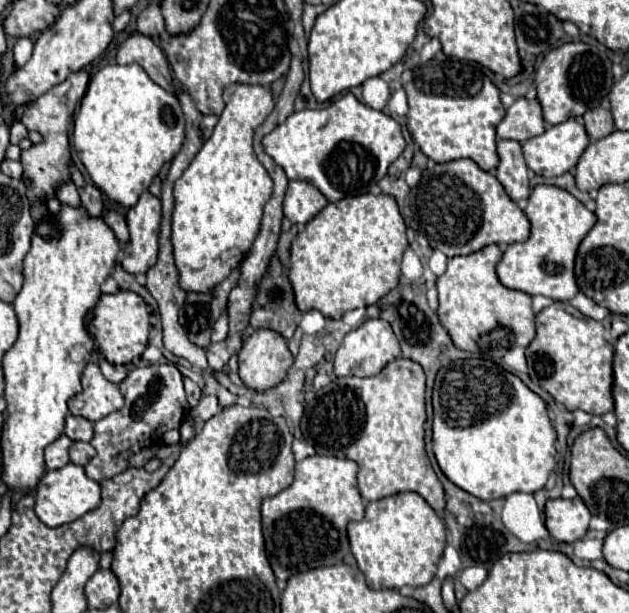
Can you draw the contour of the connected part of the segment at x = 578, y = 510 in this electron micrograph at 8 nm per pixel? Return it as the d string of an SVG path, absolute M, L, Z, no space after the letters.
M580 497L576 499L550 499L546 503L546 529L552 539L574 543L588 531L590 511Z

